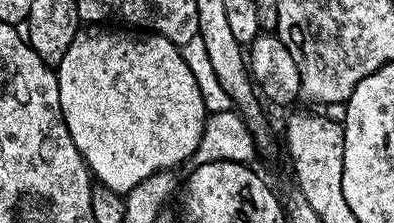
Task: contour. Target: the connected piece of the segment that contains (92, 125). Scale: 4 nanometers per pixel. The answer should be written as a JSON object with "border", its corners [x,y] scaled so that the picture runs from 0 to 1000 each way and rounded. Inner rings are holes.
{"border":[[[218,121],[195,148],[173,211],[162,229],[162,265],[142,300],[147,336],[147,386],[152,390],[152,480],[162,516],[162,552],[183,605],[183,641],[211,717],[218,722],[218,749],[244,798],[251,834],[287,852],[289,865],[317,874],[335,857],[350,821],[365,821],[388,776],[404,776],[409,758],[449,762],[459,722],[480,726],[490,709],[497,659],[508,641],[508,605],[518,587],[518,552],[525,534],[518,444],[508,426],[508,390],[497,390],[497,354],[487,354],[487,318],[477,318],[477,283],[467,283],[462,224],[449,197],[439,202],[421,166],[409,166],[409,143],[371,139],[363,166],[348,166],[348,143],[320,139],[330,148],[307,148],[299,121]]]}

